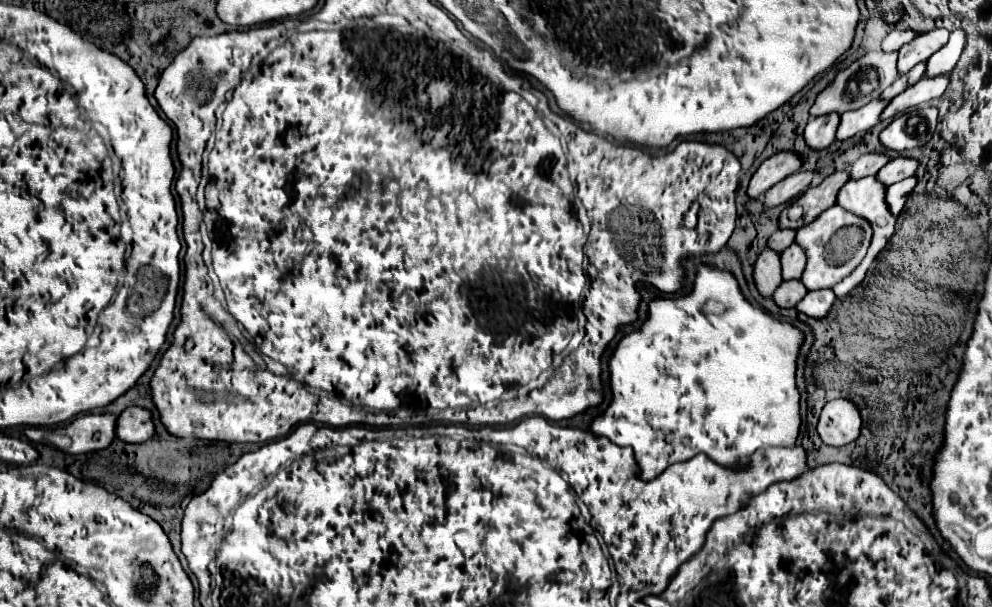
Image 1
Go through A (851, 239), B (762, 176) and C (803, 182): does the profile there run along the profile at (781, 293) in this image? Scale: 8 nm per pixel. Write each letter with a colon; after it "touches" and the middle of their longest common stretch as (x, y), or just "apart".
A: touches (802, 285)
B: apart
C: apart

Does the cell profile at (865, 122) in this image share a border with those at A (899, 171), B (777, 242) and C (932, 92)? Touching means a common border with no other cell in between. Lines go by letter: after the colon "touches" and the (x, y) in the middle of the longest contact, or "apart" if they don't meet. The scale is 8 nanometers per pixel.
A: apart
B: apart
C: touches (881, 110)

